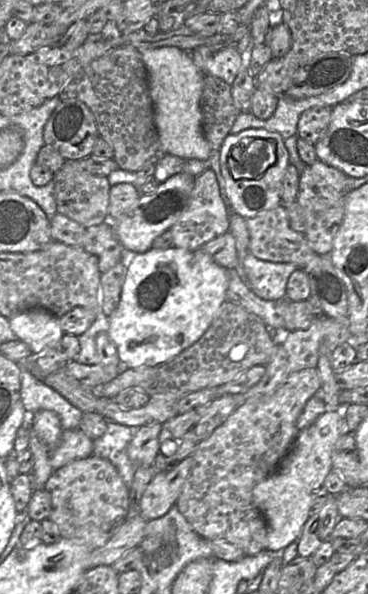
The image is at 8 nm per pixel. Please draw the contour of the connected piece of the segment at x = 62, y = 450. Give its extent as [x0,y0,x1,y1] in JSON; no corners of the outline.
[50,428,94,470]

